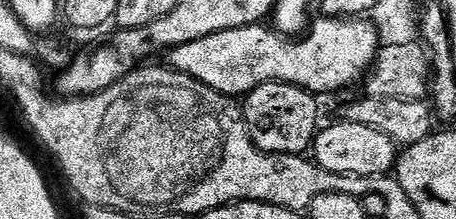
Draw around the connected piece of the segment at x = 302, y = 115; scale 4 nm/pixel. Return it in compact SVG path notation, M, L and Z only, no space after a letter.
M284 82L258 84L244 98L241 105L242 118L252 142L262 152L277 156L300 156L309 153L314 146L314 138L320 131L318 124L318 100L315 93L300 86Z

